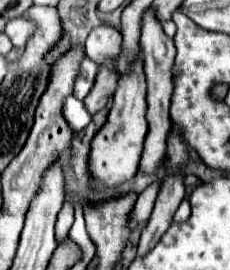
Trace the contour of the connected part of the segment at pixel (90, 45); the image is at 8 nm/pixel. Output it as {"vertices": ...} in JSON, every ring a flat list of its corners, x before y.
{"vertices":[[100,25,92,29,92,33,86,39,88,57,98,65,108,67,110,71,116,71,116,59,120,51,122,51,122,35,118,29,110,25]]}

